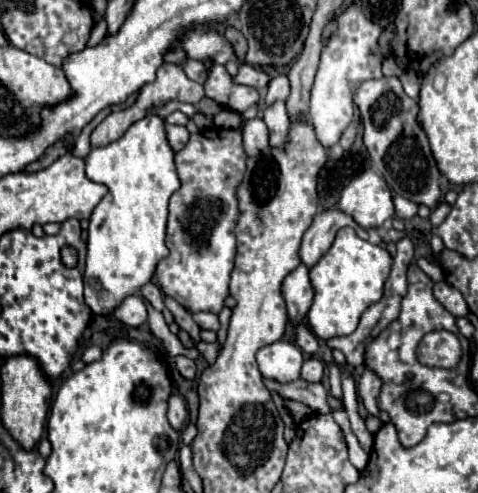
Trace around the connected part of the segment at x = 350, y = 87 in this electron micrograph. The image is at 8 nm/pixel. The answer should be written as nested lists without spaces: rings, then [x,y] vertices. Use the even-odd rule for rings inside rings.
[[[360,1],[346,5],[344,11],[338,15],[338,27],[322,51],[322,61],[316,73],[316,81],[312,85],[308,113],[316,129],[316,137],[322,141],[322,145],[332,147],[346,129],[346,125],[350,125],[354,115],[354,93],[358,85],[366,79],[382,77],[382,55],[378,47],[380,35],[382,27],[364,15]]]

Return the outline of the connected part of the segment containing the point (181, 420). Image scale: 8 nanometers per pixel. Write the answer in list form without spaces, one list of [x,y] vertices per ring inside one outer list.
[[[172,395],[170,401],[168,401],[168,421],[170,425],[176,429],[176,431],[182,431],[184,423],[186,423],[186,417],[188,417],[188,411],[186,411],[186,405],[184,405],[184,399],[180,395]]]

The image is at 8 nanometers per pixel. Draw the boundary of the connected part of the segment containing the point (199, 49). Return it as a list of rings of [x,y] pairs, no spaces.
[[[206,27],[186,33],[180,45],[184,47],[190,59],[198,59],[198,61],[206,57],[212,57],[214,63],[226,63],[230,59],[236,59],[228,41],[222,39],[222,35],[218,35],[216,31]]]

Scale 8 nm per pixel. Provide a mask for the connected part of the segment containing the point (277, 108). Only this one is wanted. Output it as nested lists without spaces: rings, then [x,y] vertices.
[[[274,101],[272,105],[268,105],[264,109],[264,121],[270,129],[270,145],[278,147],[286,143],[286,133],[288,133],[288,111],[286,111],[286,103],[284,101]]]

